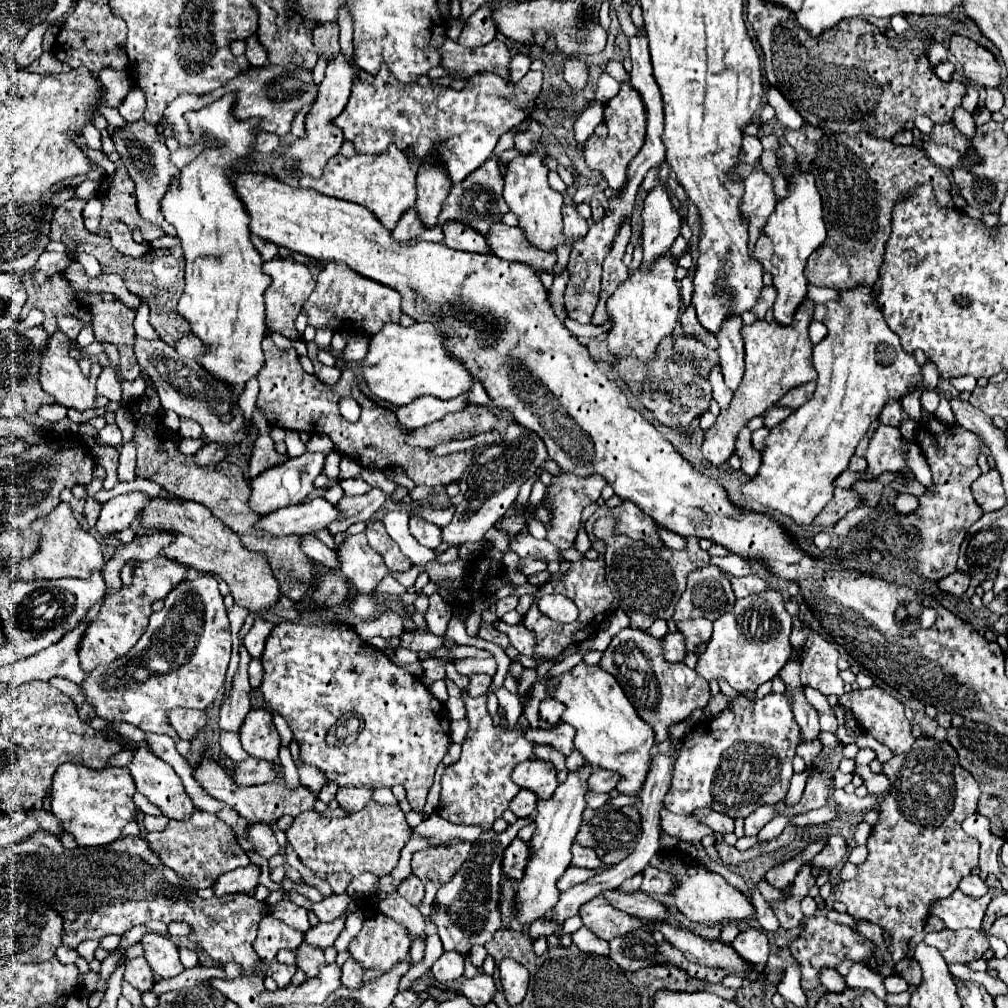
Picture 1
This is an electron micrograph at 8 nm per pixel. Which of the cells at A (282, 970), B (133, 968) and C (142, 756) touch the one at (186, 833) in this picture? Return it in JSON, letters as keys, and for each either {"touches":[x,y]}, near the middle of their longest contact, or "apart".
{"A":"apart","B":"apart","C":{"touches":[184,818]}}

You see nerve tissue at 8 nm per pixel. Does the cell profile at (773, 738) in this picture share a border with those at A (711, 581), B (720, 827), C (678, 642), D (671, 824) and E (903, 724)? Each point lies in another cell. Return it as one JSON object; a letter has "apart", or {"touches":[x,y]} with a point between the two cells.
{"A":"apart","B":{"touches":[715,810]},"C":"apart","D":{"touches":[676,813]},"E":"apart"}

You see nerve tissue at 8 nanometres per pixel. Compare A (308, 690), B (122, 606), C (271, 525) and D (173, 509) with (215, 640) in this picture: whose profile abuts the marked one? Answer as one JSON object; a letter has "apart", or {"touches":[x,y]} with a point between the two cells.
{"A":"apart","B":{"touches":[127,651]},"C":"apart","D":{"touches":[211,572]}}

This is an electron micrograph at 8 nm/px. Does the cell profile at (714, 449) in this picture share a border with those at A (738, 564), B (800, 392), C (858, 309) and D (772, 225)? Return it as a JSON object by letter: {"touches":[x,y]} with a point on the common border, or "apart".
{"A":"apart","B":{"touches":[791,389]},"C":{"touches":[812,365]},"D":{"touches":[792,316]}}

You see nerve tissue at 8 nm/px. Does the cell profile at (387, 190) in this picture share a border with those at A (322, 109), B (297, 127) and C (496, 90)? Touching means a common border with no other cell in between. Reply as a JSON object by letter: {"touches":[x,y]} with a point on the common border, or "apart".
{"A":{"touches":[322,168]},"B":"apart","C":{"touches":[398,149]}}

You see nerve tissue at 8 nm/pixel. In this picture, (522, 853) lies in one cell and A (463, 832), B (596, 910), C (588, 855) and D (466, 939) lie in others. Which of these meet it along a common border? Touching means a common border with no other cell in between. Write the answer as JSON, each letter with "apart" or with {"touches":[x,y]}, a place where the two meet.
{"A":"apart","B":"apart","C":"apart","D":{"touches":[504,852]}}

